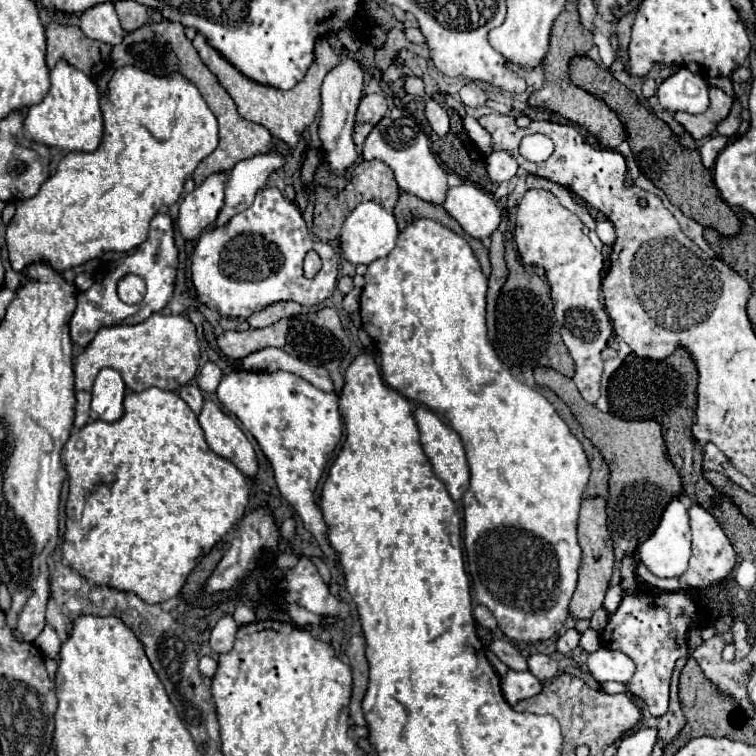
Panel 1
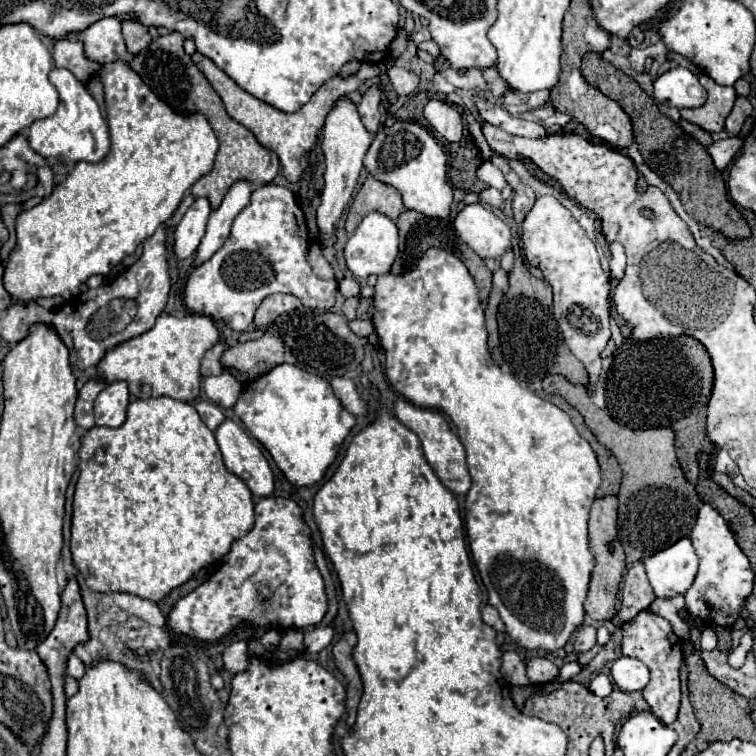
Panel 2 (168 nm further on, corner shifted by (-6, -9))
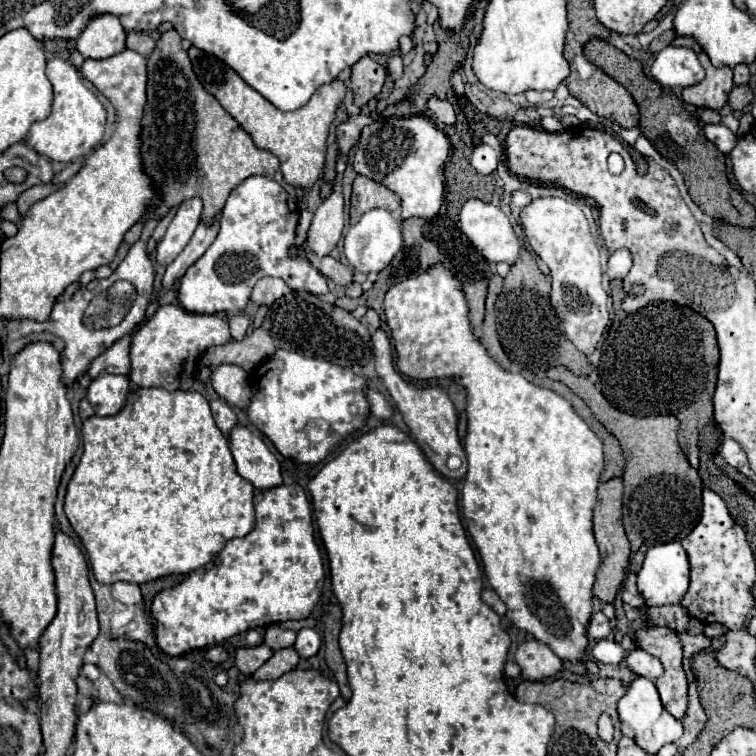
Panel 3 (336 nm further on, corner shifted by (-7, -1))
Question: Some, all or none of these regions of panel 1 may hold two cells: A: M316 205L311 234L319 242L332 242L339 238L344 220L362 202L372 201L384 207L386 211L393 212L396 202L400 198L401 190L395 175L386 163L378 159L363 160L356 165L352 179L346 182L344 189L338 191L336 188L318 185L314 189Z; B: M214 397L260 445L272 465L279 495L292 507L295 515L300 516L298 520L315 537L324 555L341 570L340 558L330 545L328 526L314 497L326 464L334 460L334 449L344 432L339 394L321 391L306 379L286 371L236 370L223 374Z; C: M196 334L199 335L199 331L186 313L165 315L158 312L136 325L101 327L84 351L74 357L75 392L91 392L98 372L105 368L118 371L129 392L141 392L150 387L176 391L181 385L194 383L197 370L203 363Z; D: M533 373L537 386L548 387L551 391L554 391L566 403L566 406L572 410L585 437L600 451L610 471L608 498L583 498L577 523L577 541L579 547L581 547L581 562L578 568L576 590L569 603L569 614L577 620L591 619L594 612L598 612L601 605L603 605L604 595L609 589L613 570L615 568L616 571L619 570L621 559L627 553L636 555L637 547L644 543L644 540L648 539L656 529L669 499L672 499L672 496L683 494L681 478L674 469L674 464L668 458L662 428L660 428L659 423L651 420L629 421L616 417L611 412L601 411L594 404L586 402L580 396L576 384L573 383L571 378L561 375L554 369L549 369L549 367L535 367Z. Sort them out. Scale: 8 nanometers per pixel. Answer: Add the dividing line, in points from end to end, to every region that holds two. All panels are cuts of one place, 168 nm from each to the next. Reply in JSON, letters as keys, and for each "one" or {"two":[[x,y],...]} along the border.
{"A":"one","B":"one","C":"one","D":{"two":[[607,498],[605,508],[606,526],[611,539],[614,556],[613,565],[615,567]]}}

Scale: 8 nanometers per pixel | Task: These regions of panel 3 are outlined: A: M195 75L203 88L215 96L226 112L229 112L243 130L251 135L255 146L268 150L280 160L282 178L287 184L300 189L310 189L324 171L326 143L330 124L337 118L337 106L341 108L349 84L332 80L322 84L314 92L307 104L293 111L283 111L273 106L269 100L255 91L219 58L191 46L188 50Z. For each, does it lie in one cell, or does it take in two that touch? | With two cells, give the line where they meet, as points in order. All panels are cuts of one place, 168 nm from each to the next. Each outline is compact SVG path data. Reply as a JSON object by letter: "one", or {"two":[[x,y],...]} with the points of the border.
{"A":"one"}

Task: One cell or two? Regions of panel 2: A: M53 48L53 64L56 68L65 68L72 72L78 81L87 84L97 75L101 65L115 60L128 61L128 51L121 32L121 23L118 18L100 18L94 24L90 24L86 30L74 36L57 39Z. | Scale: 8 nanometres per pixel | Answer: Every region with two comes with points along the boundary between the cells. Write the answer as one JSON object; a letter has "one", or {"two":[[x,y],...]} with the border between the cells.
{"A":{"two":[[74,35],[80,40],[83,46],[83,53],[100,65]]}}

